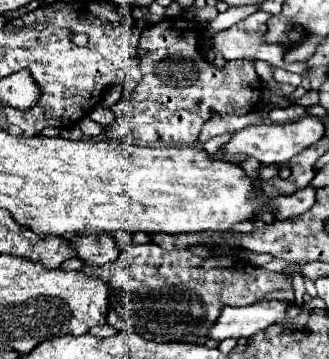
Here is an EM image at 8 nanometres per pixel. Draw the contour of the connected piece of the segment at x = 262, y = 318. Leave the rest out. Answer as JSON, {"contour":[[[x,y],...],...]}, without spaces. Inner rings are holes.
{"contour":[[[260,301],[248,307],[222,307],[220,317],[216,323],[208,329],[204,339],[250,339],[256,333],[264,331],[270,325],[282,325],[286,329],[302,329],[296,325],[288,325],[288,319],[284,315],[286,307],[290,303],[286,301]]]}

